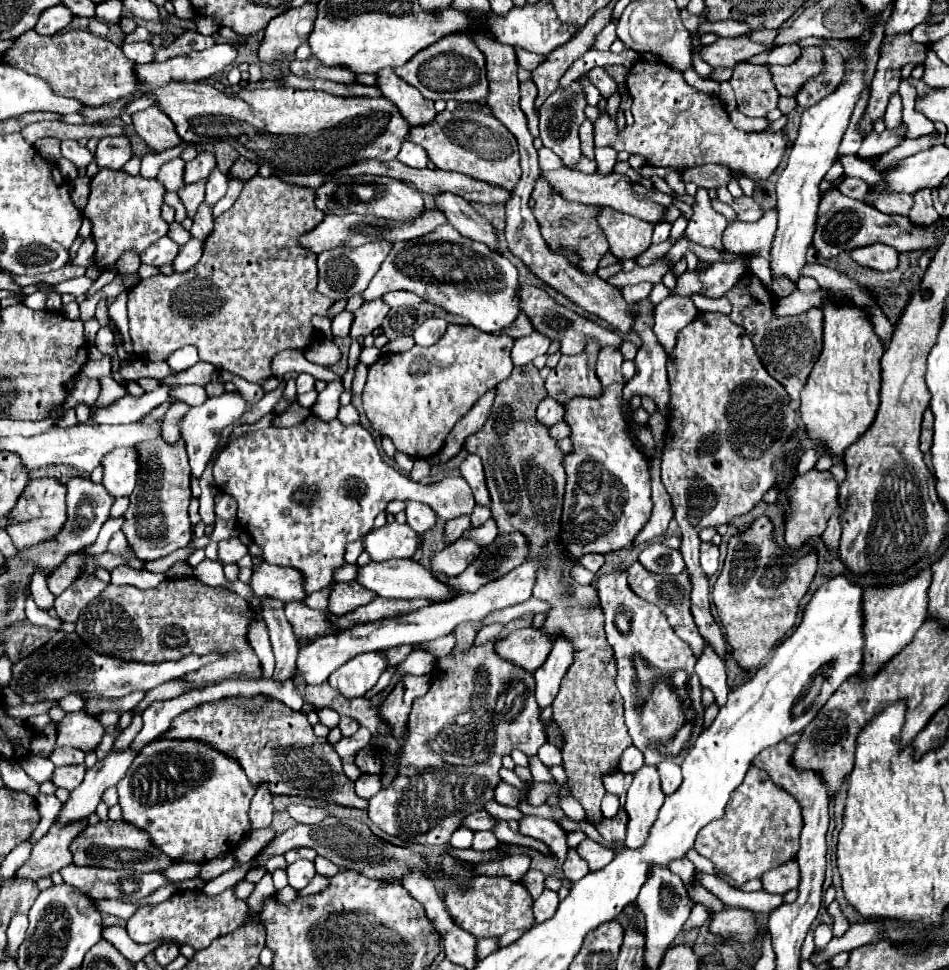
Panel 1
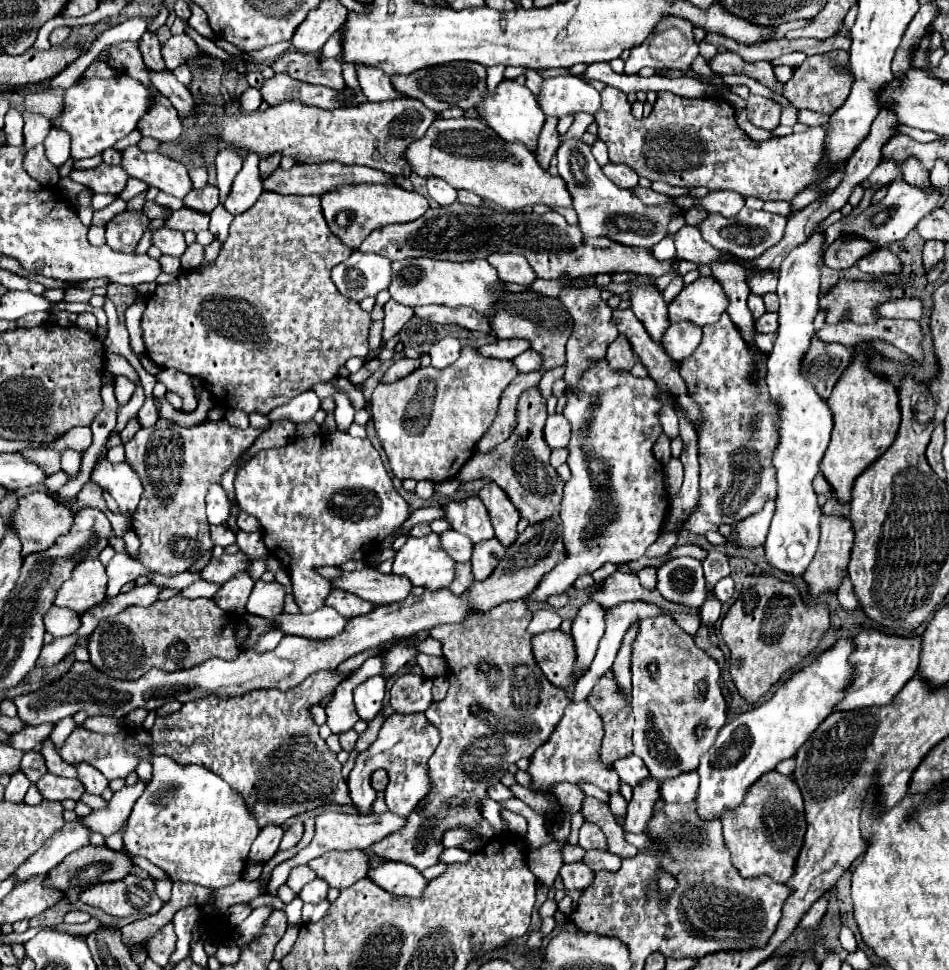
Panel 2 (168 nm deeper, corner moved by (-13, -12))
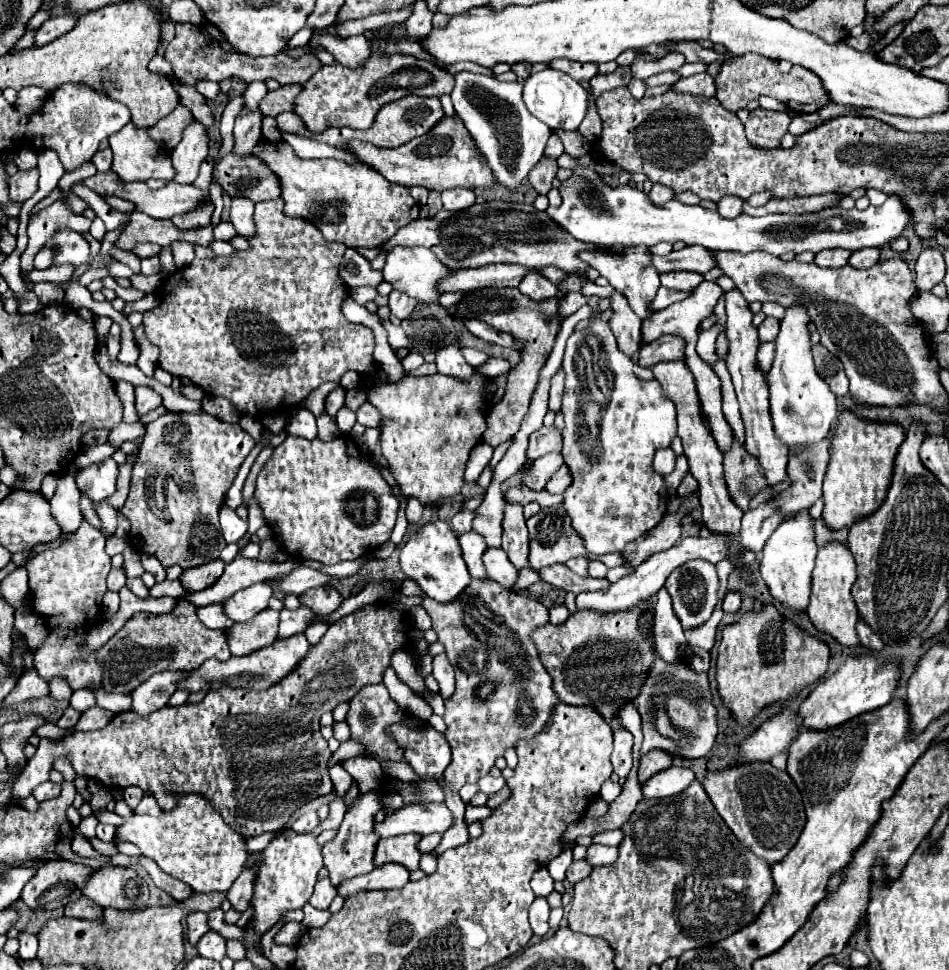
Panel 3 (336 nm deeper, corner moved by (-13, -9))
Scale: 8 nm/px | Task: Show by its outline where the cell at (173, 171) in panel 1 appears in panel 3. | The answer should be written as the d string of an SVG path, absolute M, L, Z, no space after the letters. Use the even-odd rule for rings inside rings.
M130 121L124 129L114 133L112 137L108 137L108 143L114 153L112 171L120 177L120 181L130 183L130 181L148 181L148 179L168 179L168 181L174 179L170 153L164 151L160 145L156 145L156 141L148 135L148 129L136 127Z

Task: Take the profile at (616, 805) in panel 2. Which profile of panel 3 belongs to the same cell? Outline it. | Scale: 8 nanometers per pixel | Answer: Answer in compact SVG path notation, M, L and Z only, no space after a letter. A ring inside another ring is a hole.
M608 779L608 781L602 785L602 789L600 789L600 797L602 797L604 801L614 801L614 799L620 795L620 791L622 791L622 785Z

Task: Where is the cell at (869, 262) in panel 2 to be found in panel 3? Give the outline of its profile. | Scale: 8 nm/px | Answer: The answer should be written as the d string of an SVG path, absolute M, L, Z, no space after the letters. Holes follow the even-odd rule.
M862 249L860 253L852 253L848 263L856 269L868 269L876 265L878 259L880 259L880 249Z

